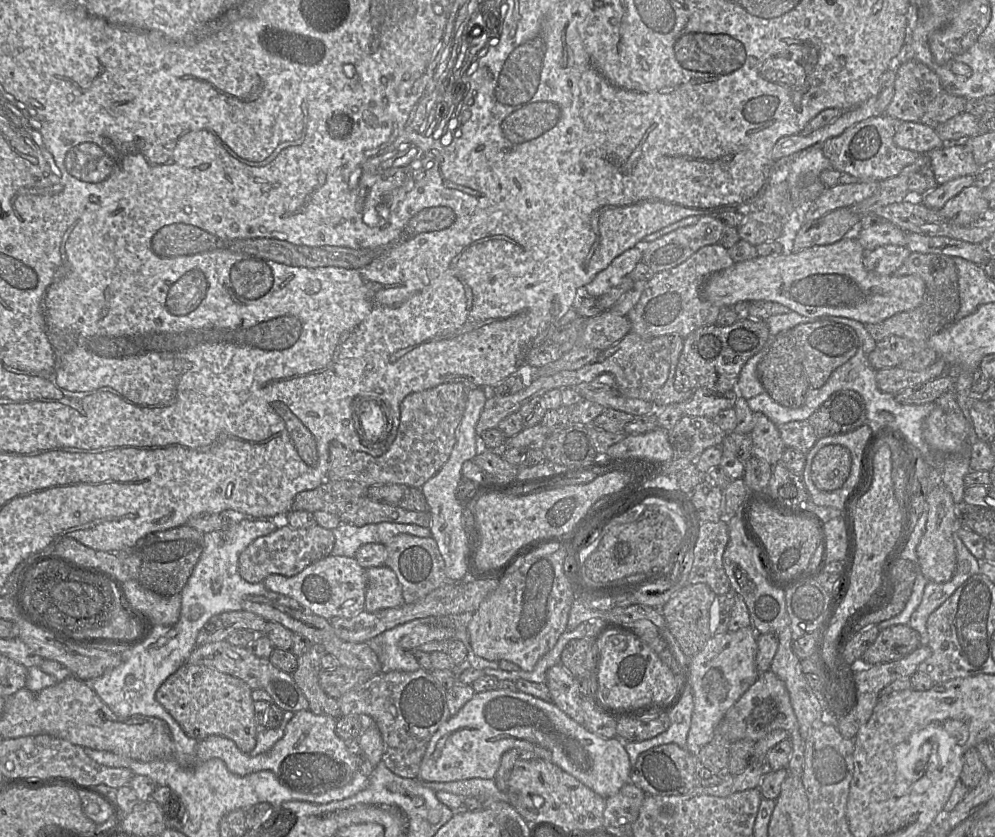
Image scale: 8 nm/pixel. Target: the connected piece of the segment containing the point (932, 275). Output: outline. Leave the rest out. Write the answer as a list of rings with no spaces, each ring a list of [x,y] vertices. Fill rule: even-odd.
[[[911,252],[903,264],[894,272],[897,276],[918,275],[926,285],[922,302],[914,309],[894,314],[876,324],[866,324],[866,329],[876,341],[896,335],[912,341],[927,341],[955,321],[960,309],[958,272],[953,257],[939,253]]]

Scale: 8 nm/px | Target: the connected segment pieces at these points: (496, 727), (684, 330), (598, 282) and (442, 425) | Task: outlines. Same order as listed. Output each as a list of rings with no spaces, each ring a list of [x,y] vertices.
[[[497,689],[475,693],[475,695],[459,710],[456,715],[451,716],[444,724],[439,727],[439,729],[433,734],[428,743],[425,754],[420,763],[419,776],[417,777],[417,779],[426,782],[452,782],[467,780],[471,778],[494,779],[500,766],[502,755],[510,749],[517,748],[533,752],[536,755],[536,758],[552,762],[553,764],[563,769],[565,772],[574,776],[577,780],[582,782],[585,786],[593,790],[595,793],[599,794],[603,798],[608,798],[618,793],[625,784],[630,782],[630,773],[632,766],[630,764],[629,755],[625,750],[624,745],[625,742],[623,742],[618,737],[603,738],[595,733],[592,733],[586,727],[578,724],[566,713],[560,710],[553,702],[547,702],[520,691]]]
[[[717,242],[701,247],[679,265],[655,273],[647,281],[638,303],[626,315],[631,332],[642,338],[673,334],[686,338],[700,327],[716,324],[722,308],[704,297],[704,286],[711,275],[733,264],[727,249]]]
[[[635,246],[618,255],[607,268],[600,271],[594,279],[585,285],[585,297],[600,297],[611,287],[618,284],[634,269],[642,259],[642,246]]]
[[[447,382],[407,395],[400,405],[400,425],[396,438],[388,450],[378,457],[349,450],[340,442],[332,441],[327,480],[356,481],[367,487],[401,484],[421,488],[442,468],[452,452],[470,389],[461,382]]]

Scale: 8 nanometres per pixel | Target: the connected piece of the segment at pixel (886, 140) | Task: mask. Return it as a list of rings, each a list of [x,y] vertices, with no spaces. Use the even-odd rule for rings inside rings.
[[[886,113],[867,118],[840,135],[827,139],[822,145],[823,154],[830,161],[831,168],[848,173],[858,181],[882,181],[894,177],[920,155],[894,143],[894,135],[901,122]]]

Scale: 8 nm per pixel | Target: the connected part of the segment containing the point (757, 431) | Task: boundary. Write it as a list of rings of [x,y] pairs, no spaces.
[[[754,412],[754,426],[750,433],[753,442],[753,455],[774,465],[781,462],[785,445],[779,427],[765,414]]]

